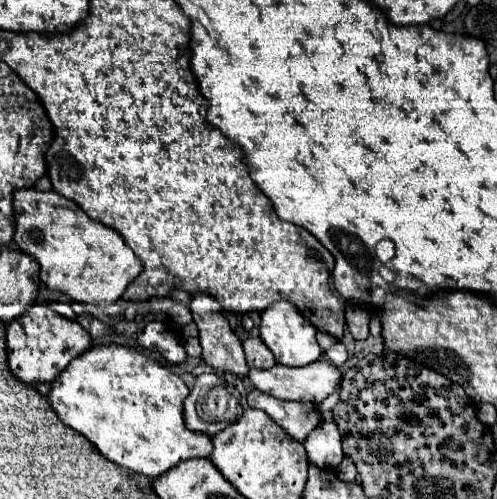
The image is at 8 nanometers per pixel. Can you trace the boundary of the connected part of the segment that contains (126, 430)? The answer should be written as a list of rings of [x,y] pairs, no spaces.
[[[107,344],[107,346],[93,346],[89,354],[81,354],[81,358],[75,358],[61,372],[61,378],[57,378],[57,382],[51,384],[47,400],[51,402],[57,416],[67,426],[81,432],[89,442],[93,442],[107,460],[155,480],[167,470],[175,468],[179,462],[191,458],[209,458],[213,452],[213,442],[209,434],[193,432],[185,426],[183,402],[187,396],[189,388],[169,368],[139,354],[133,348]]]

